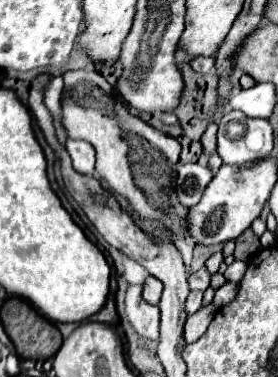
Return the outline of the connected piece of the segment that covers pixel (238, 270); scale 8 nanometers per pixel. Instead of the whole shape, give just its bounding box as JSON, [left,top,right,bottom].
[224,259,246,283]

